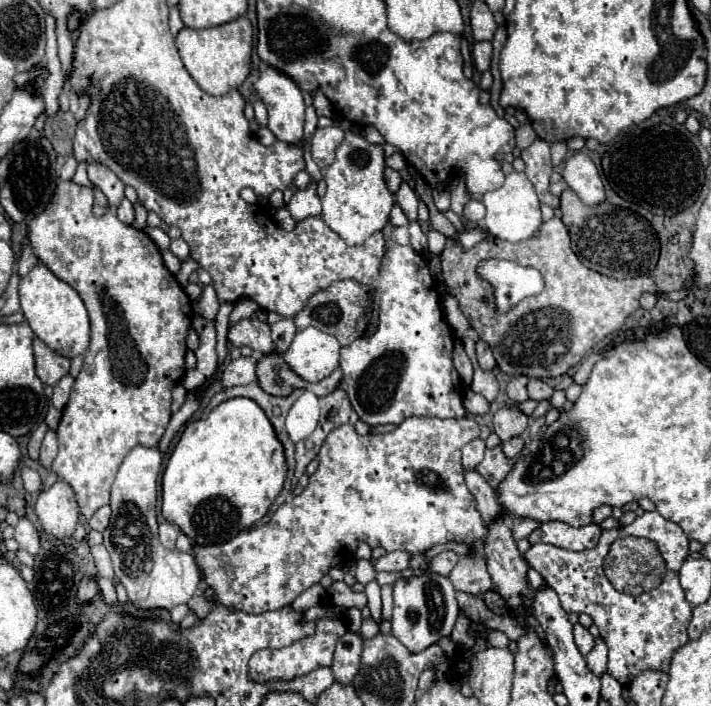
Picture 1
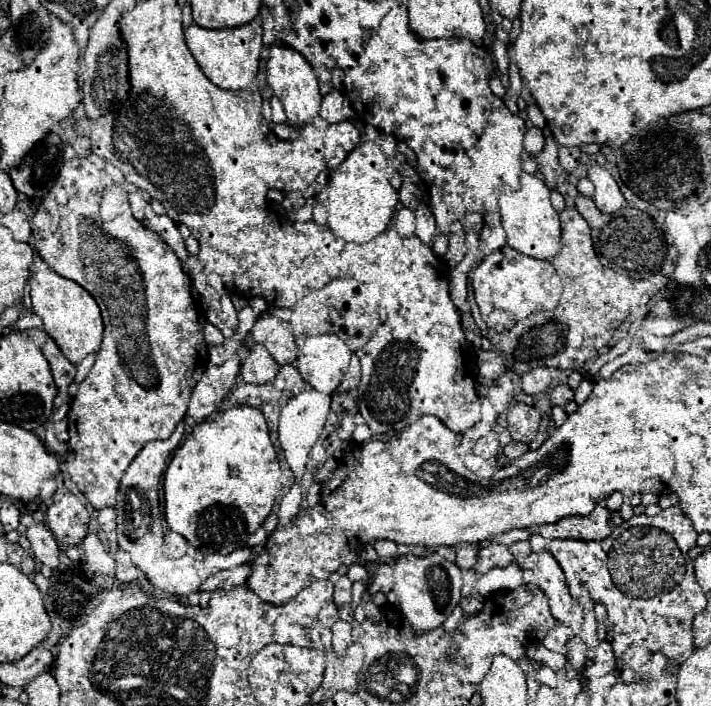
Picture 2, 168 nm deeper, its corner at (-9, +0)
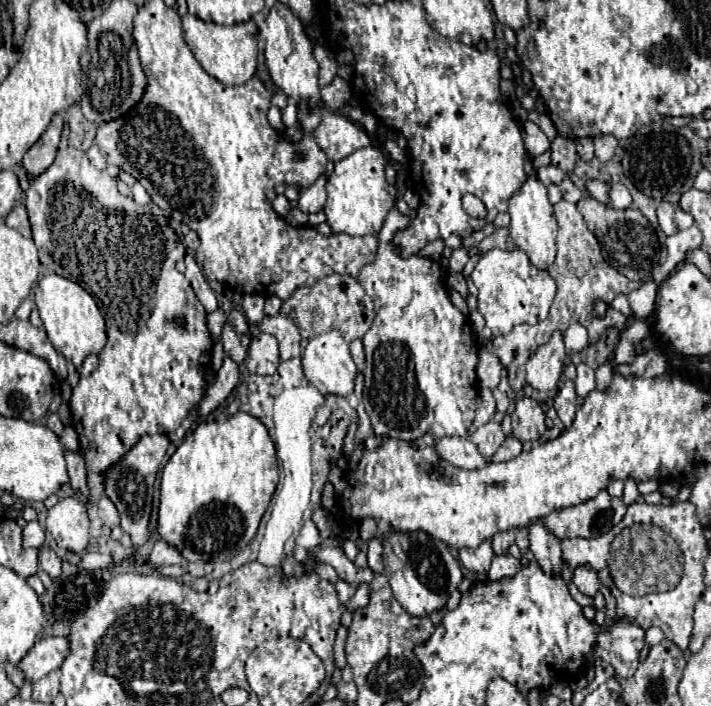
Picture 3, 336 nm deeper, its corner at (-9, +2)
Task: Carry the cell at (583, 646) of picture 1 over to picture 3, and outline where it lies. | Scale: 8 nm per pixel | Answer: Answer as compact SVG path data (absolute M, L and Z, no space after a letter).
M579 566L573 574L573 582L581 594L595 598L597 590L599 590L599 580L597 580L597 574L589 566Z

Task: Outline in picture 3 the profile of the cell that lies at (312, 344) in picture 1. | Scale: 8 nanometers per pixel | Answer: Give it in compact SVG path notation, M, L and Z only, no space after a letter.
M331 330L325 334L319 334L315 338L309 340L309 344L303 350L303 372L307 376L307 380L325 396L327 394L337 394L337 396L345 396L353 390L353 382L355 382L355 364L351 360L349 354L349 344L345 342L345 338L341 336L339 330Z

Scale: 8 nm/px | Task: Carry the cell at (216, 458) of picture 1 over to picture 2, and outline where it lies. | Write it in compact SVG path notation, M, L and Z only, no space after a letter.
M233 406L223 412L221 418L203 420L201 424L197 424L193 434L181 444L181 448L169 462L163 484L167 526L175 534L185 536L185 540L201 554L229 554L247 546L245 540L263 526L275 504L275 498L281 495L282 488L281 464L277 460L275 446L269 436L269 426L263 414L251 406Z

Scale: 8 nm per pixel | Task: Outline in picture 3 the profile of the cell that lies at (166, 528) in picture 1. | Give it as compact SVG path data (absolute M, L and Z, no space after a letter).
M157 540L155 546L153 546L153 550L151 550L151 554L149 554L149 562L155 564L155 566L181 564L183 556L181 556L181 552L173 544L169 544L165 540Z

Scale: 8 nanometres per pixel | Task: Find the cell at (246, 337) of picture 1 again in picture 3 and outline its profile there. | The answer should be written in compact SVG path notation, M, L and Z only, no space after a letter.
M281 314L265 316L263 322L259 324L259 330L277 338L281 360L289 360L289 358L299 356L301 336L299 336L299 330L297 330L295 322L289 320L287 316L281 316Z

